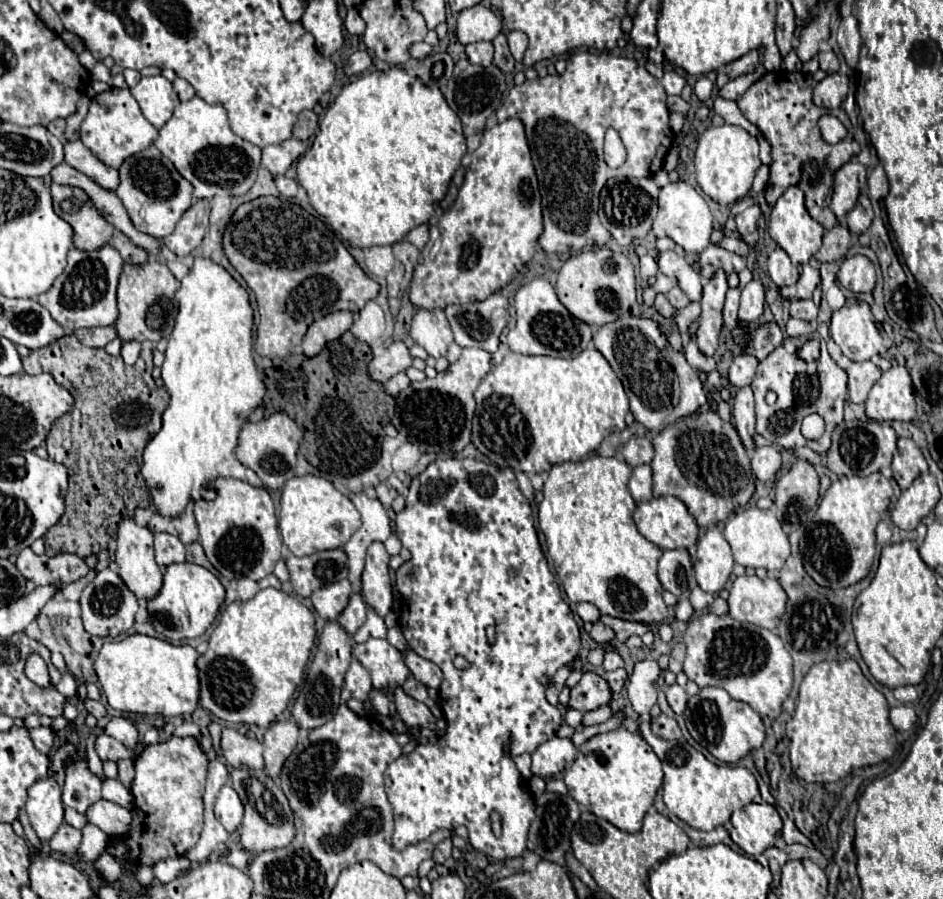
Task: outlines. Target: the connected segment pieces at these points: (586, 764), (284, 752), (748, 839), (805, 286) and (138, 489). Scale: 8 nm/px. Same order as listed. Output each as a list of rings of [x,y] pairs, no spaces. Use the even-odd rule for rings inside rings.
[[[619,727],[609,733],[599,733],[579,747],[575,763],[565,771],[565,785],[569,795],[595,813],[607,819],[621,831],[635,833],[643,825],[647,809],[653,805],[657,789],[663,783],[663,769],[659,757],[651,751],[643,737]]]
[[[283,719],[283,721],[275,721],[263,739],[263,747],[265,747],[265,771],[271,777],[277,777],[281,773],[281,767],[285,763],[285,759],[291,755],[293,747],[297,745],[297,733],[299,733],[299,725],[293,719]]]
[[[749,803],[741,809],[739,821],[733,821],[733,825],[739,835],[737,845],[747,855],[761,855],[767,847],[774,845],[783,821],[773,805]]]
[[[805,263],[805,265],[801,265],[801,277],[799,277],[797,285],[795,284],[793,286],[785,286],[782,288],[787,288],[788,297],[795,296],[797,299],[811,299],[813,289],[817,287],[819,281],[821,281],[819,271],[817,271],[815,267],[811,267],[809,263]],[[795,287],[797,287],[797,290]]]
[[[65,333],[63,337],[59,337],[55,343],[47,345],[47,347],[33,349],[27,357],[23,357],[23,371],[29,373],[29,375],[39,375],[41,371],[51,373],[53,379],[55,379],[59,385],[63,385],[63,387],[75,397],[73,409],[71,409],[67,415],[59,417],[59,419],[53,423],[53,427],[51,427],[51,431],[49,431],[49,435],[47,435],[47,451],[49,451],[49,457],[51,457],[53,461],[57,461],[57,463],[61,463],[61,465],[67,467],[67,471],[69,471],[69,487],[67,487],[67,495],[65,495],[65,513],[63,513],[63,517],[61,517],[61,519],[45,533],[45,537],[43,537],[43,539],[45,539],[45,553],[47,553],[49,557],[53,557],[53,555],[57,555],[57,553],[63,553],[63,551],[75,553],[75,555],[79,555],[79,557],[95,555],[95,553],[99,553],[101,549],[107,549],[107,543],[115,537],[115,533],[117,533],[117,523],[119,523],[121,519],[133,517],[133,511],[135,511],[137,507],[149,507],[149,495],[147,495],[147,489],[145,489],[145,479],[143,479],[141,473],[139,473],[139,469],[141,469],[141,451],[145,449],[145,443],[161,429],[161,413],[163,413],[163,409],[165,409],[167,403],[169,403],[169,393],[167,393],[165,389],[157,387],[155,381],[153,381],[153,377],[151,377],[151,371],[153,371],[153,353],[151,353],[149,347],[143,349],[139,361],[137,361],[133,367],[129,367],[129,365],[123,363],[121,357],[113,357],[113,355],[109,355],[105,349],[93,349],[93,347],[83,345],[73,333]]]

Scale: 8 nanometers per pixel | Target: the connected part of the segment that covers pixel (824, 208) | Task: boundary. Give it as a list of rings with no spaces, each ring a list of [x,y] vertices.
[[[773,71],[765,73],[757,83],[753,83],[753,87],[749,87],[749,91],[741,99],[737,99],[737,105],[741,113],[753,125],[757,125],[763,137],[771,143],[773,163],[771,177],[765,189],[767,203],[773,207],[789,185],[797,185],[805,193],[805,205],[811,217],[825,229],[831,229],[837,223],[833,211],[829,209],[833,173],[837,167],[845,165],[853,155],[859,153],[859,143],[853,139],[853,127],[843,109],[835,109],[833,115],[847,127],[847,137],[837,145],[829,145],[823,141],[817,127],[823,111],[819,111],[812,103],[813,87],[815,79],[807,73]]]

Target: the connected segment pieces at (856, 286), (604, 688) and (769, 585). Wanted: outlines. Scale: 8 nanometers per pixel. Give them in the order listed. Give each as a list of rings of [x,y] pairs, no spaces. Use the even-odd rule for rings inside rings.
[[[853,255],[841,263],[837,279],[853,293],[871,293],[875,287],[875,267],[865,255]]]
[[[593,671],[583,673],[581,681],[571,689],[569,707],[585,713],[585,711],[597,709],[605,703],[611,703],[611,691],[609,691],[607,681]]]
[[[757,575],[737,577],[729,595],[729,615],[737,621],[753,623],[765,629],[775,629],[779,617],[785,613],[785,591],[777,579],[759,579]]]

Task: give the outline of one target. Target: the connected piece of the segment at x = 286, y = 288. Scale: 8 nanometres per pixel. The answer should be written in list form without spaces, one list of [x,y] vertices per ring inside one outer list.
[[[273,195],[257,197],[249,203],[239,205],[225,227],[221,245],[229,263],[245,279],[245,283],[257,297],[259,325],[255,349],[263,357],[287,357],[291,353],[291,347],[301,343],[307,327],[313,321],[339,309],[349,309],[355,313],[379,293],[379,283],[363,273],[351,253],[323,221],[319,221],[299,205],[291,201],[281,201]]]

